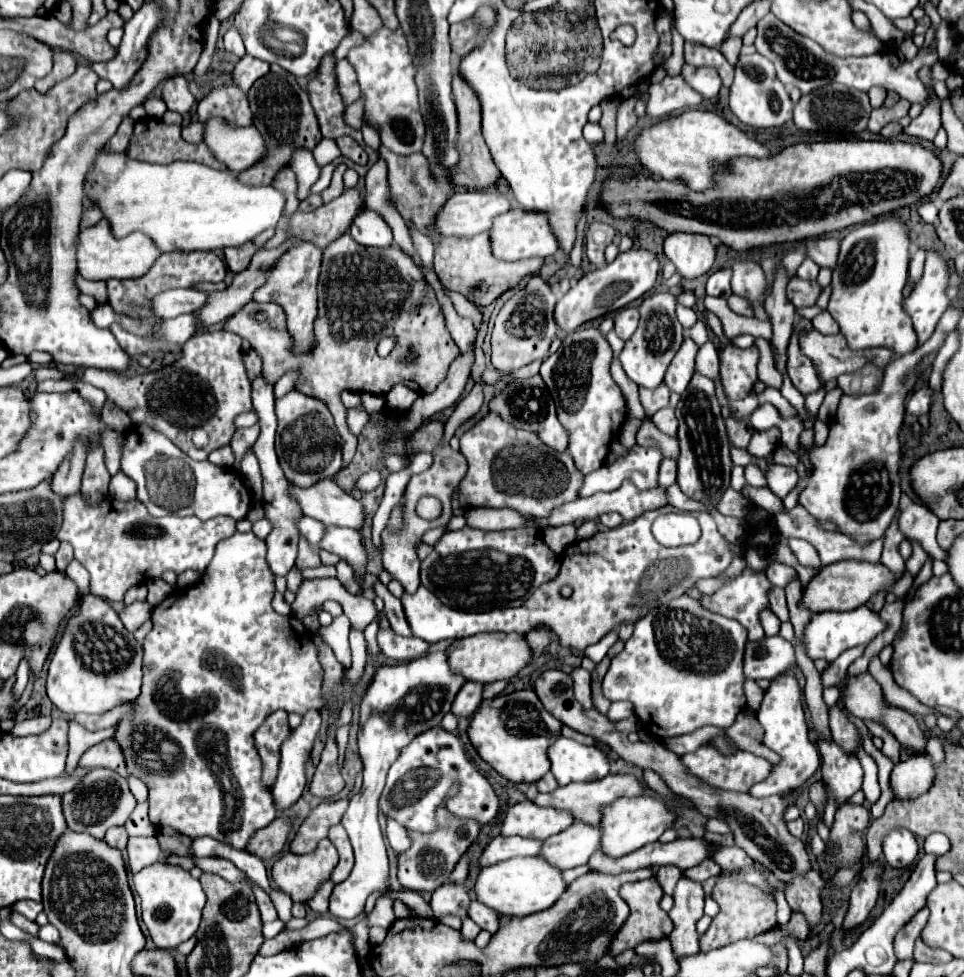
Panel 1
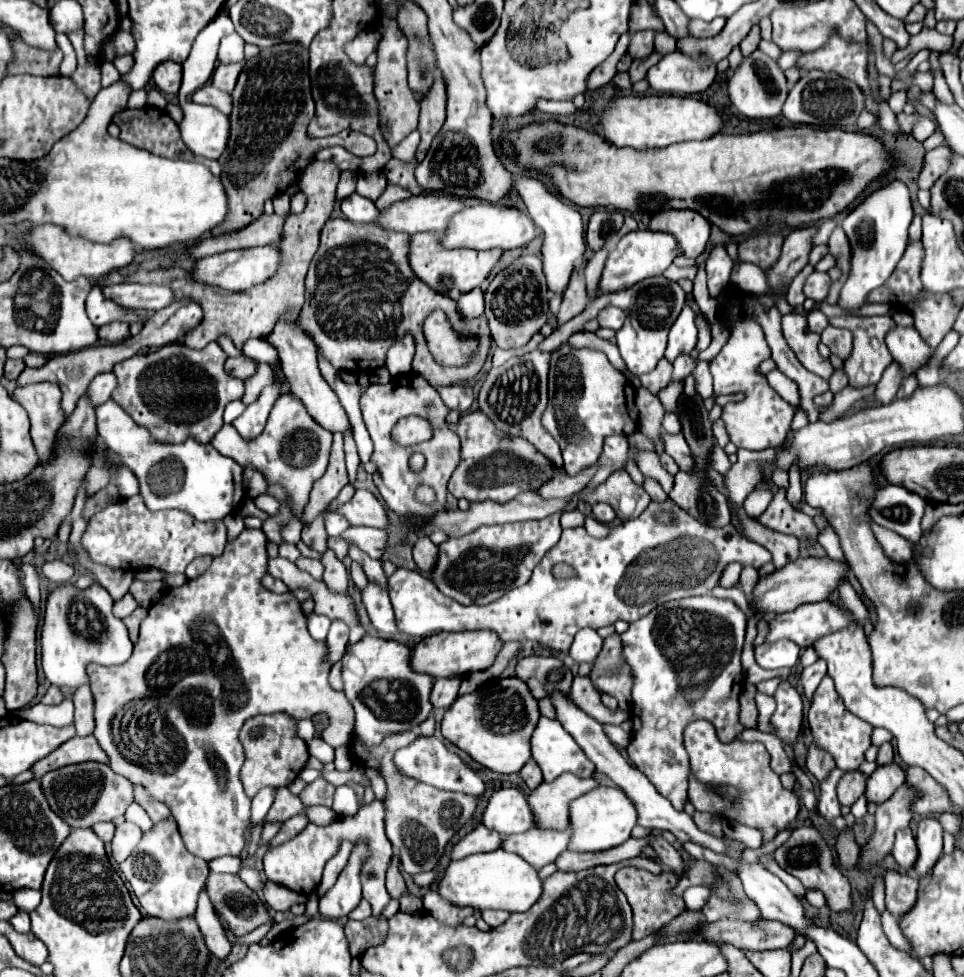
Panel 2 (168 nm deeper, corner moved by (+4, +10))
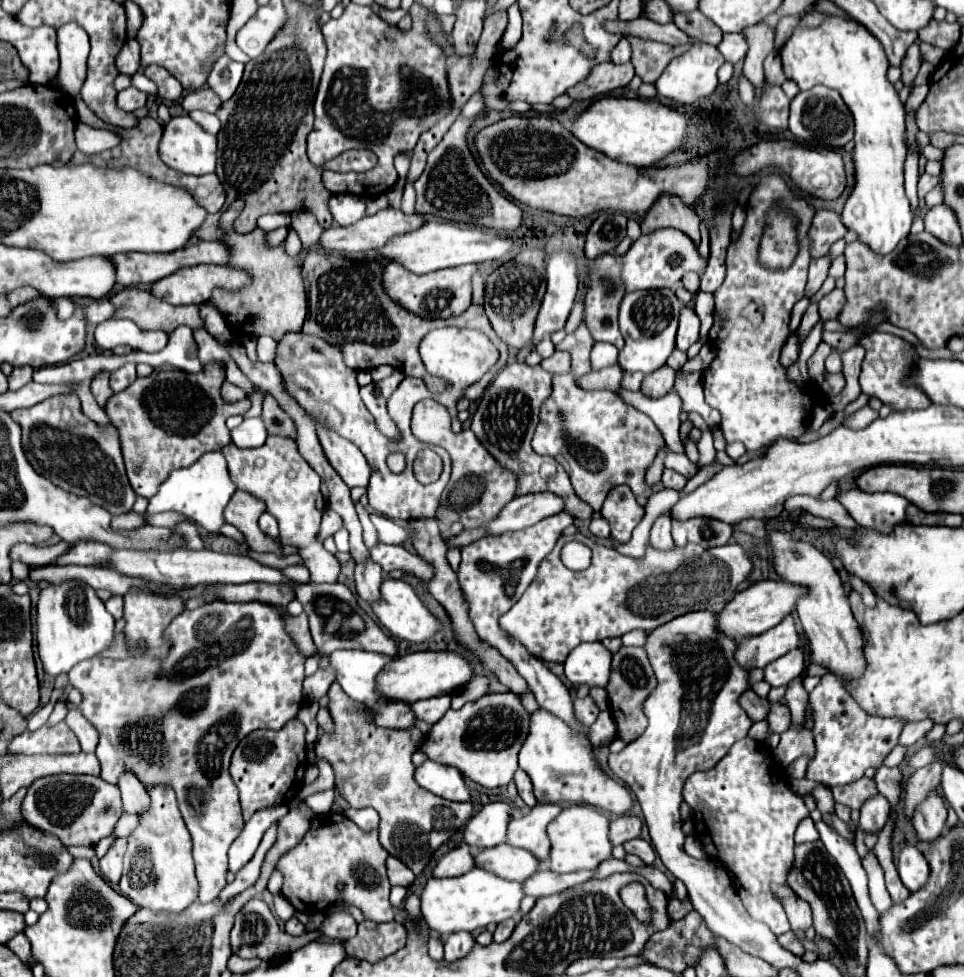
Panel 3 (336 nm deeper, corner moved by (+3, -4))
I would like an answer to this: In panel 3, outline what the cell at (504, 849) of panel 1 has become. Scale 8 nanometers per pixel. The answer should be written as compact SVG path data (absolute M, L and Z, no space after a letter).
M463 844L451 852L447 852L433 868L433 876L435 878L445 878L445 876L461 876L467 874L469 870L475 868L475 860L473 860L473 850Z

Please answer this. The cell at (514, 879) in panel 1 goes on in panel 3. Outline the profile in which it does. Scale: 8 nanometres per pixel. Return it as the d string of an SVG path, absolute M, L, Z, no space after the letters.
M481 868L469 870L465 876L457 878L429 878L421 892L421 916L429 930L449 936L459 930L473 932L475 928L487 926L491 922L503 922L517 914L519 902L523 898L523 888L519 882L507 882Z

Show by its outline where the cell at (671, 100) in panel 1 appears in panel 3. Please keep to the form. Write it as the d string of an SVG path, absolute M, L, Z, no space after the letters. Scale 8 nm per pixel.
M695 42L685 54L681 54L681 56L673 58L673 62L669 62L667 70L655 82L657 92L663 98L671 98L681 104L693 104L695 100L709 96L717 88L717 70L723 64L725 64L725 58L721 58L721 52L715 46Z

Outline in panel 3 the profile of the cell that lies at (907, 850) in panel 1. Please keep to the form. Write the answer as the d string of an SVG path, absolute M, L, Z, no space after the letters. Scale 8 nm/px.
M907 846L901 850L899 860L897 860L897 870L903 880L903 884L911 890L917 892L925 886L929 880L929 864L923 856L923 852L915 846Z

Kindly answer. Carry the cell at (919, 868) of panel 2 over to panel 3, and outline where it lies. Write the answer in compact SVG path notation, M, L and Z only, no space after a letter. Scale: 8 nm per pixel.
M933 790L933 794L927 794L925 802L917 806L917 814L913 814L913 826L921 838L921 844L933 842L937 836L941 836L947 820L947 806L941 798L939 790Z

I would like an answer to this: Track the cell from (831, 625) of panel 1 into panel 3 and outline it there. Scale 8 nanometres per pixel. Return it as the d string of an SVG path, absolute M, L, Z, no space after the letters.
M793 616L783 618L777 626L759 636L749 636L737 640L737 664L745 670L763 668L775 658L787 654L799 646L799 626Z

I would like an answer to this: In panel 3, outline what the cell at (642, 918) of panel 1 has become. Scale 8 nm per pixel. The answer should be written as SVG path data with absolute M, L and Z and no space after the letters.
M629 884L621 890L621 898L623 898L623 904L633 910L633 914L647 922L651 918L651 908L647 904L647 898L645 898L645 890L641 884Z

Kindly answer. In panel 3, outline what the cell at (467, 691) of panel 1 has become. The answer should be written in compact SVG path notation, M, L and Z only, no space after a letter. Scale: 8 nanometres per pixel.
M437 696L413 702L413 714L417 714L419 720L425 720L427 724L435 724L451 706L451 696Z

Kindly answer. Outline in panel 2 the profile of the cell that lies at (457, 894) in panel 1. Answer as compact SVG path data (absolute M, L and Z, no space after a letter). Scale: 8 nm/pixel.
M428 890L422 898L424 902L424 910L432 916L436 916L436 920L442 920L450 926L458 926L462 922L462 918L466 916L472 916L474 914L474 908L470 906L458 906L458 904L452 904L448 902L446 898L442 898L436 890Z

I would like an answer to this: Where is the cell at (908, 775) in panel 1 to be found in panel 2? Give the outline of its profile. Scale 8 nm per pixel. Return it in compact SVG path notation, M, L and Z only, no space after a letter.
M890 762L886 766L878 766L874 774L868 778L866 784L866 796L868 800L882 804L888 800L902 784L906 782L906 770L898 762Z

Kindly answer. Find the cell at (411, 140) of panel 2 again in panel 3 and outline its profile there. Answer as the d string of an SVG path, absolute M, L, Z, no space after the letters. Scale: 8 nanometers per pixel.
M411 184L405 186L405 192L403 192L403 200L401 200L401 210L405 214L413 214L415 212L415 190Z

